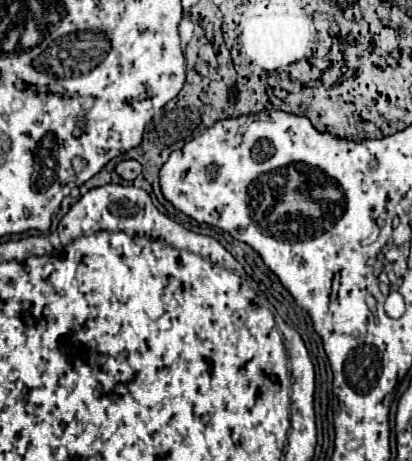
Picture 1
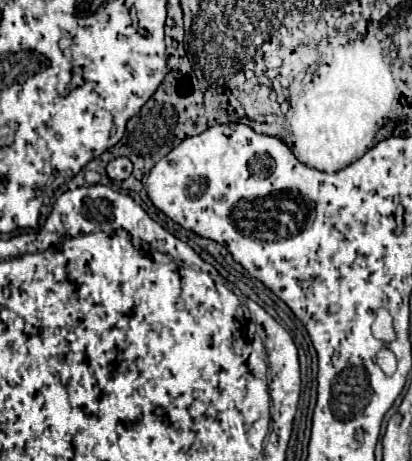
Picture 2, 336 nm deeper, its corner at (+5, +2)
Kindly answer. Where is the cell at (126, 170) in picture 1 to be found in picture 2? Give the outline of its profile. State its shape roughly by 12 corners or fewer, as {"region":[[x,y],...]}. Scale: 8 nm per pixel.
{"region":[[116,158],[106,166],[112,180],[122,182],[132,174],[128,158]]}

